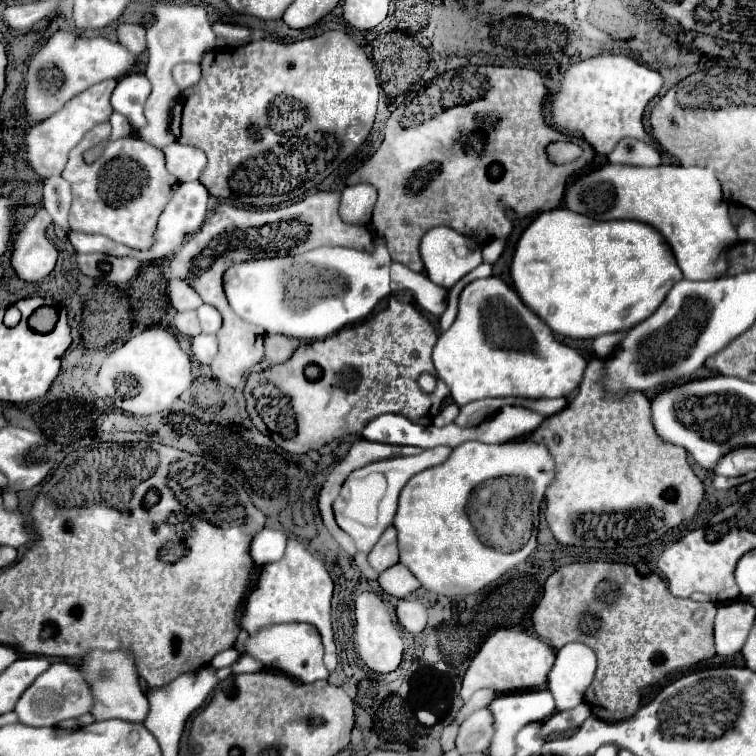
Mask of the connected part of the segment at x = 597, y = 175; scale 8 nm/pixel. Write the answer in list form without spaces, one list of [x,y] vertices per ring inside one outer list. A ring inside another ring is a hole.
[[[604,164],[566,184],[562,206],[594,220],[638,220],[656,228],[668,242],[680,270],[690,280],[718,278],[726,268],[724,250],[738,240],[722,202],[720,182],[706,168],[656,166],[638,168]]]

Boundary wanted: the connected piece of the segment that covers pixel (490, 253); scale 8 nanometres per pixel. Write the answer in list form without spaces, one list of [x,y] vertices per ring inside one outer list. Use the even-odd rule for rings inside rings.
[[[496,238],[496,240],[488,242],[484,246],[484,262],[494,264],[498,260],[498,256],[502,254],[502,248],[504,248],[504,238]]]

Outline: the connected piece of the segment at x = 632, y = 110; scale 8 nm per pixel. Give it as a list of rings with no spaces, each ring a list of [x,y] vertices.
[[[602,52],[598,56],[574,62],[560,80],[560,88],[550,94],[548,104],[552,108],[552,122],[562,132],[578,132],[594,148],[596,154],[606,156],[622,138],[636,138],[648,142],[670,164],[670,158],[660,146],[646,134],[642,126],[642,114],[646,104],[660,92],[662,76],[648,66],[622,56]]]

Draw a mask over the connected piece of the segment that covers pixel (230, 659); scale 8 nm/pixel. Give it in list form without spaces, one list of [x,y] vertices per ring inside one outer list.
[[[230,648],[230,650],[224,650],[224,652],[218,652],[214,658],[212,658],[212,666],[218,670],[218,668],[224,668],[224,666],[230,666],[230,664],[234,664],[238,660],[238,652],[234,650],[234,648]]]

